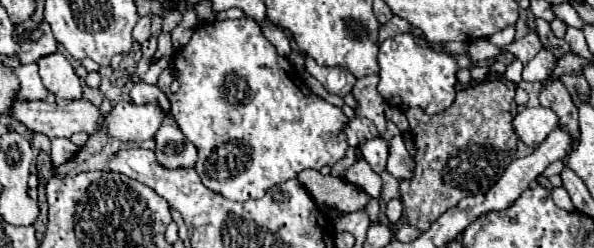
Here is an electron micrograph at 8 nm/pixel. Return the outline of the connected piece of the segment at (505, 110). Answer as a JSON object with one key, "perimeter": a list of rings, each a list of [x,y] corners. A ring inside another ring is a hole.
{"perimeter":[[[491,79],[459,91],[455,103],[437,115],[427,115],[417,107],[405,111],[417,145],[415,175],[413,179],[401,181],[409,225],[419,231],[429,229],[429,225],[445,213],[445,209],[457,205],[461,197],[485,193],[485,189],[501,177],[513,161],[511,155],[515,155],[517,147],[517,135],[511,125],[513,115],[517,115],[513,97],[515,87],[511,83],[505,85],[499,79]]]}

